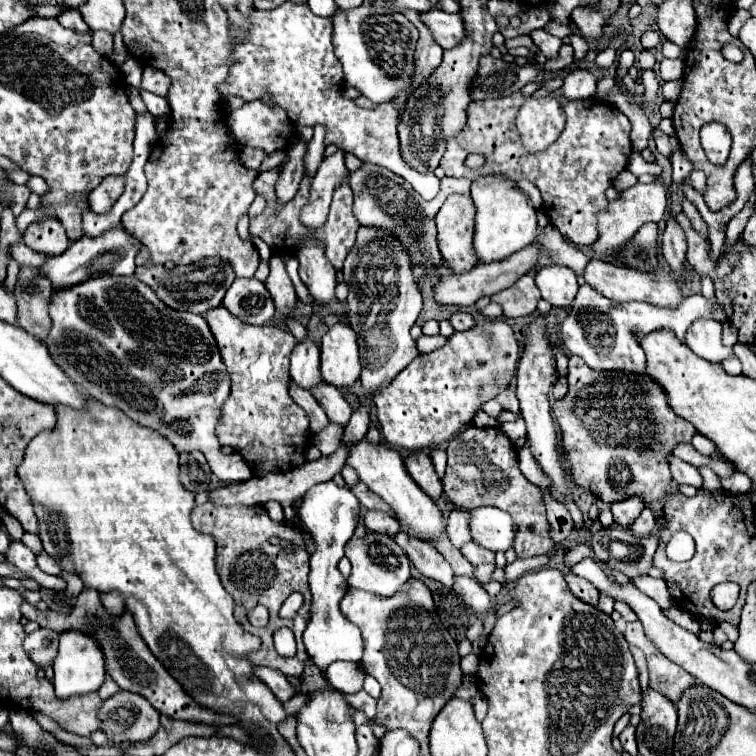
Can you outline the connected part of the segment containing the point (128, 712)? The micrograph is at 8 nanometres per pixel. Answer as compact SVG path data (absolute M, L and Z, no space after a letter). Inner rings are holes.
M119 690L99 708L101 732L111 742L143 742L159 728L159 712L139 694Z

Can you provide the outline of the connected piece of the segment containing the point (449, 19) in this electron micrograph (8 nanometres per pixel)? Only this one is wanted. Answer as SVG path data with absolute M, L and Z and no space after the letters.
M433 8L429 12L423 12L421 20L429 28L433 40L437 40L437 44L445 50L455 48L465 38L463 20L459 14L447 14Z

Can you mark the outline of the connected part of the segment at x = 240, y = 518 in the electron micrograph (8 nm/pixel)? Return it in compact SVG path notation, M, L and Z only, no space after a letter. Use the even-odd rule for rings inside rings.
M205 502L203 506L193 508L191 522L195 530L213 536L217 542L217 572L221 574L223 588L235 600L235 620L239 620L245 632L261 638L259 650L247 654L251 664L269 666L287 676L301 676L303 662L309 658L301 642L301 636L309 622L309 606L311 606L311 598L309 598L311 594L309 594L309 584L307 584L307 574L309 574L307 556L309 554L305 550L301 532L289 524L273 522L267 516L267 510L263 506L215 506L211 502ZM271 536L291 542L295 550L287 550L283 546L271 546L269 544ZM293 592L303 594L303 606L299 608L295 618L283 620L279 618L279 608ZM257 604L263 604L269 610L269 624L265 628L253 628L247 622L247 612ZM283 626L287 626L295 634L295 640L297 640L297 654L293 658L279 656L273 646L273 632Z

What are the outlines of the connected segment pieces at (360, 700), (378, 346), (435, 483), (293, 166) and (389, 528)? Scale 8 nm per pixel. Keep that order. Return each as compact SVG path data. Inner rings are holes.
M361 690L361 692L357 692L357 694L347 694L345 698L347 698L347 702L349 702L353 708L363 710L363 712L373 720L373 716L375 716L377 710L377 700L369 696L365 690Z
M365 226L359 228L357 242L345 258L343 282L349 288L347 322L355 330L359 340L359 356L363 366L361 386L363 386L365 398L371 398L373 390L389 386L391 380L419 354L409 330L421 312L421 288L413 276L413 262L411 262L409 250L401 244L401 240L397 236L391 236L391 232L383 232L381 228L365 228Z
M417 452L417 454L409 454L405 460L405 466L409 470L409 474L413 476L413 480L421 486L423 492L427 492L435 502L441 498L443 488L441 488L441 480L433 468L433 462L427 454Z
M295 142L287 154L289 154L289 162L285 164L285 168L279 174L277 186L275 186L275 196L277 196L277 204L287 204L287 200L291 200L295 196L295 192L299 190L305 166L303 166L303 156L305 156L307 144L305 142Z
M369 510L365 514L365 526L371 532L387 534L387 536L395 536L397 532L401 532L401 524L393 516L389 516L385 512L379 512L379 510Z

